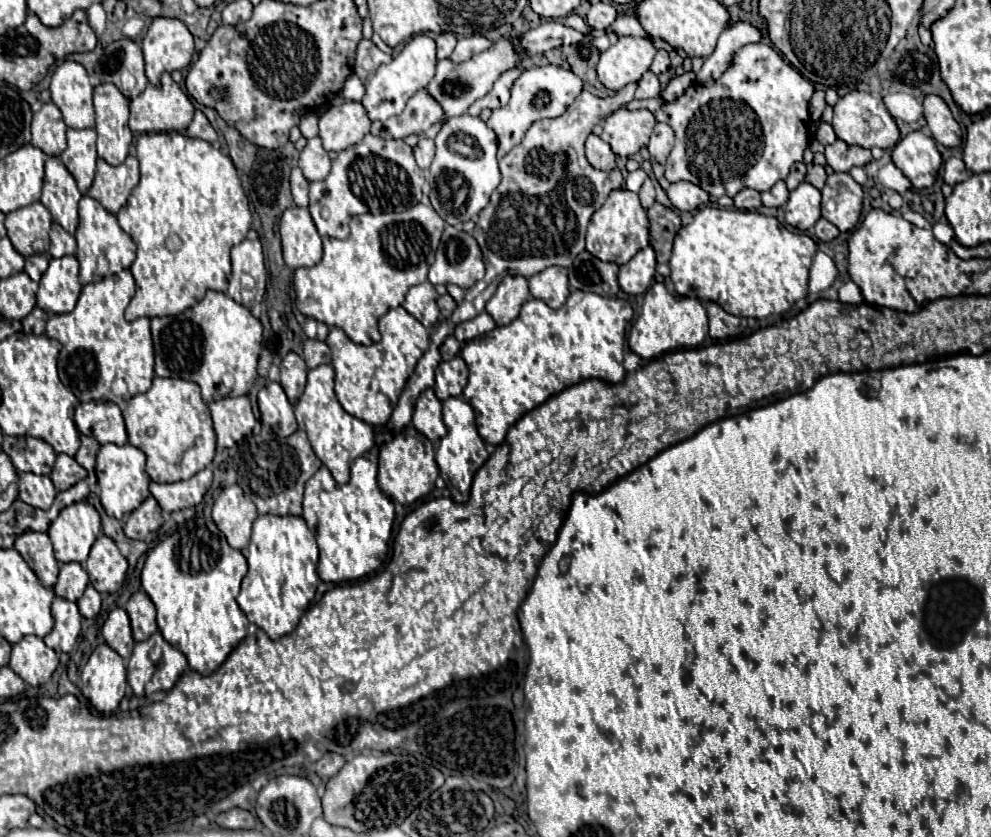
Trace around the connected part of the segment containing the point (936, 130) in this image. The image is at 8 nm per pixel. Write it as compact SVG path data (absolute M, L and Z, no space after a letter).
M926 95L924 99L924 117L928 121L928 129L932 131L932 137L942 143L944 147L960 147L962 129L952 117L952 111L938 95Z

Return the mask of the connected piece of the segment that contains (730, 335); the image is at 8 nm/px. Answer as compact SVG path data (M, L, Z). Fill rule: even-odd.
M704 303L710 319L710 337L718 341L728 341L744 333L748 327L748 321L744 317L734 317L726 313L720 305L716 303Z

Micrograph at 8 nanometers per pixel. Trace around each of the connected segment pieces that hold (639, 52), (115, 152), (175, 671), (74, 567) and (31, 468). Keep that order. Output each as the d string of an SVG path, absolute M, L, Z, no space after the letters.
M620 37L616 45L600 55L598 79L610 89L618 91L624 85L638 81L648 69L656 55L656 47L648 39Z
M114 83L94 87L98 157L110 165L120 165L128 157L132 145L132 131L128 127L130 101Z
M154 633L150 639L134 645L132 657L128 661L128 683L138 697L152 695L156 691L170 691L186 667L188 659L184 659L184 655L180 655L180 651L176 651L176 647L172 647L160 633Z
M64 563L60 565L60 575L54 585L58 597L68 601L78 601L88 585L88 573L80 563Z
M4 437L2 451L12 459L16 471L50 475L56 461L56 451L36 437Z

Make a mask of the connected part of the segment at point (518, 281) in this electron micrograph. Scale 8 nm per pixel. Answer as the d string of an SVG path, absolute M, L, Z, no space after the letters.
M506 275L492 299L486 303L486 313L492 315L496 325L508 325L520 313L522 303L530 299L528 279L522 275Z

